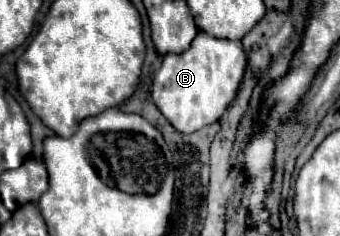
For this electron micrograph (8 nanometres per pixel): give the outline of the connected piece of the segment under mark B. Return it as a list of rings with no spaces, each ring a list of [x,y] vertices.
[[[205,32],[195,36],[183,54],[167,54],[153,78],[153,102],[177,132],[191,134],[217,122],[233,102],[243,80],[247,56],[241,42],[213,38]]]

